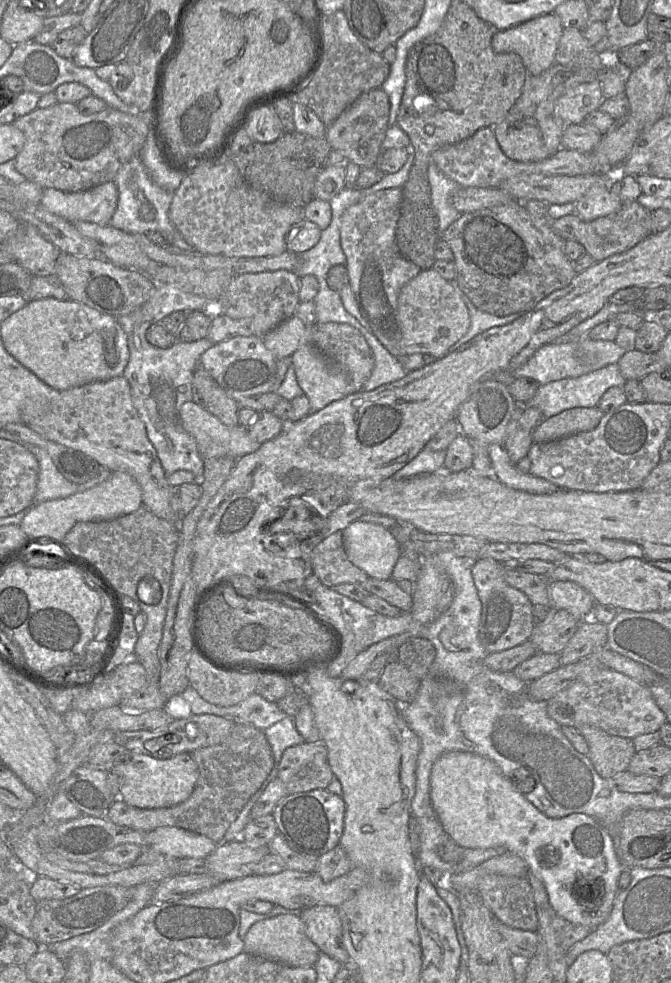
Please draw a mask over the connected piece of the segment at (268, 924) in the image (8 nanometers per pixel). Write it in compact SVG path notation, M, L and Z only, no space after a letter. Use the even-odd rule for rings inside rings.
M298 913L277 915L253 924L243 938L244 951L294 967L313 967L320 949L305 932L305 925Z

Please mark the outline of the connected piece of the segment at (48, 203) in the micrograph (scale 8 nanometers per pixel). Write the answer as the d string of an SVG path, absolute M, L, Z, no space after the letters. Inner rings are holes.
M111 180L79 192L43 188L39 205L70 223L85 221L108 225L117 199L117 187Z

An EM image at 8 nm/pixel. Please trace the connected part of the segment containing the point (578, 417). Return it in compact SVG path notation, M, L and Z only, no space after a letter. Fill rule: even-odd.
M598 407L567 409L545 419L533 432L534 443L554 441L594 429L605 413Z

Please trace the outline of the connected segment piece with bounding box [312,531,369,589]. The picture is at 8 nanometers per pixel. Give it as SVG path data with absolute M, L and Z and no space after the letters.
M342 531L334 532L314 548L312 566L314 574L326 587L350 583L365 589L369 578L348 559Z

